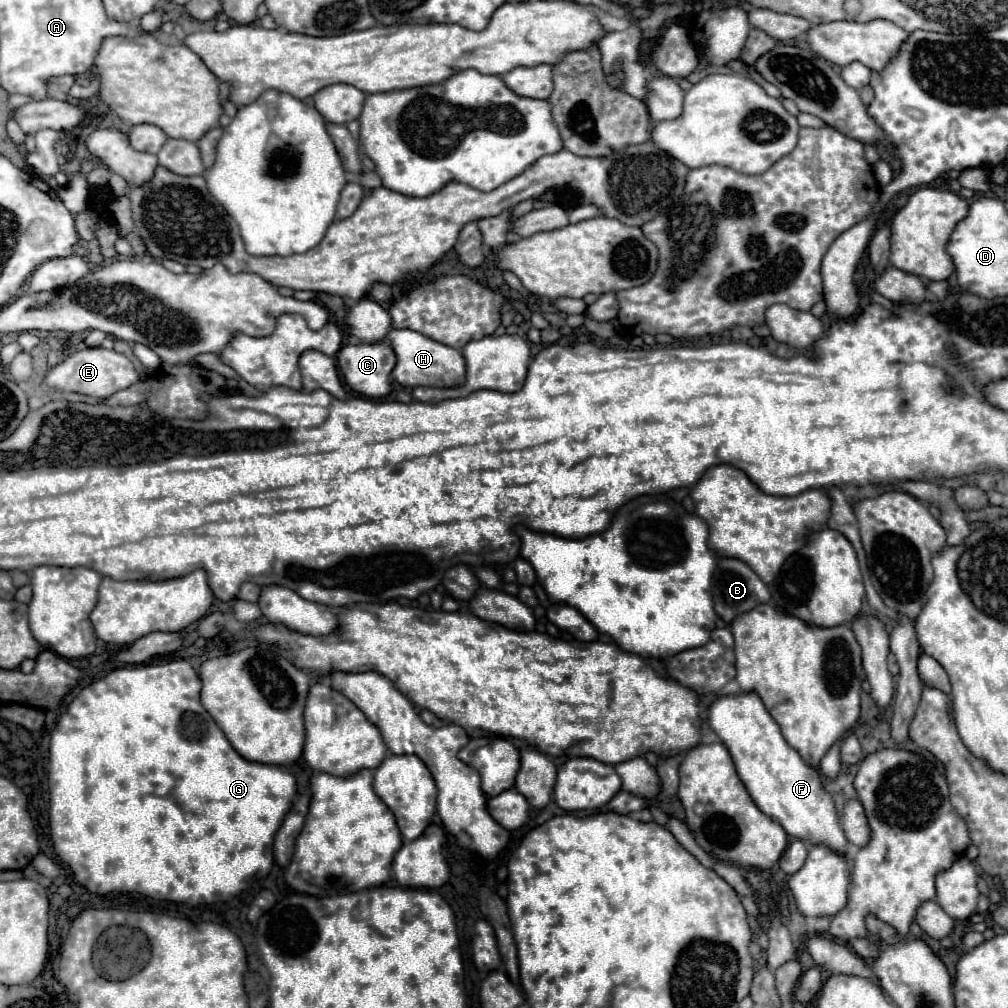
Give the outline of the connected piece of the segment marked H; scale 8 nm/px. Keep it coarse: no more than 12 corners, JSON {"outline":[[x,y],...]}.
{"outline":[[391,329],[391,377],[403,387],[455,387],[457,349],[411,329]]}

